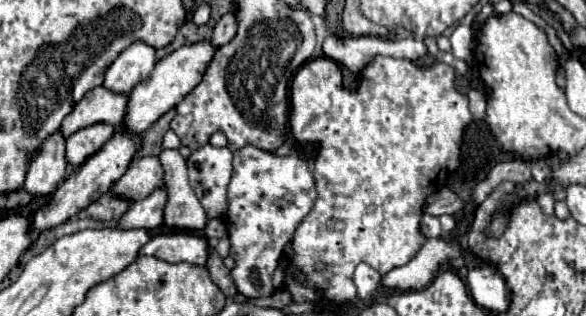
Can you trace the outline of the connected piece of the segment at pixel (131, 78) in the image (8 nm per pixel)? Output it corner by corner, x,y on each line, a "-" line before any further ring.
135,40
127,46
105,72
103,86
113,92
131,92
141,80
145,80
155,66
155,48
143,40

